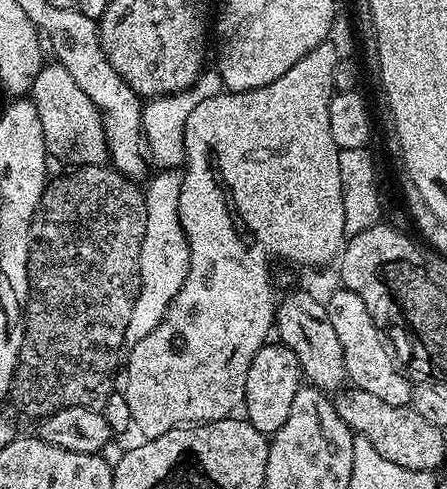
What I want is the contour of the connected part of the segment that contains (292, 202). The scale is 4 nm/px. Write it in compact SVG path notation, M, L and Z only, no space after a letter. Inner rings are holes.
M327 41L316 45L316 49L312 49L312 53L308 53L304 57L300 57L300 61L296 61L296 65L292 65L292 69L288 69L288 73L284 73L284 77L276 77L276 81L272 81L268 85L263 87L257 87L251 91L226 91L220 95L213 95L207 99L197 100L194 104L194 108L188 113L186 118L186 132L184 133L184 145L186 146L184 152L184 170L183 185L180 191L179 199L179 213L180 220L182 222L183 231L186 234L187 241L190 243L190 268L188 269L186 280L180 285L179 292L176 293L174 299L167 307L167 311L163 315L163 319L159 324L143 340L138 344L129 348L130 356L125 356L124 359L124 375L126 371L126 387L124 386L124 394L128 401L128 409L133 414L132 424L135 428L139 427L143 431L143 436L146 439L155 439L160 431L167 431L173 427L181 427L183 425L193 425L196 423L211 423L216 417L223 414L222 407L238 407L243 406L246 397L246 382L248 381L248 365L252 365L252 357L256 357L256 353L267 342L268 336L271 334L274 327L274 312L276 310L276 294L274 295L274 287L270 284L270 271L266 267L261 267L260 264L254 263L254 259L250 256L250 247L246 244L246 234L251 231L252 234L258 235L258 247L266 255L279 255L282 259L287 259L290 263L299 263L302 267L322 267L325 263L333 264L335 260L339 258L340 252L344 246L344 240L347 238L346 234L346 210L344 209L344 189L342 188L342 182L340 181L340 157L338 156L338 146L336 141L332 141L332 129L328 129L328 105L330 99L336 93L334 90L334 82L332 81L332 73L336 73L336 65L340 58L340 52L333 47L333 42Z

